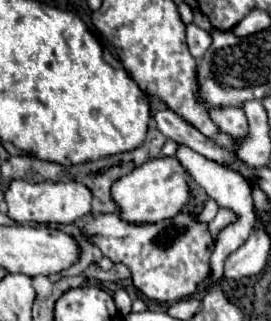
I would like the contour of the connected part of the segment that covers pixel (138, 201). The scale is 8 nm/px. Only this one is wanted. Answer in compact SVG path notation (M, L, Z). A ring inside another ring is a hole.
M153 158L125 174L111 186L111 198L119 206L121 220L129 224L155 224L173 218L191 200L187 172L181 168L177 158Z

